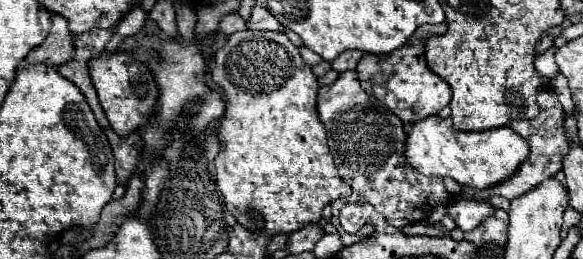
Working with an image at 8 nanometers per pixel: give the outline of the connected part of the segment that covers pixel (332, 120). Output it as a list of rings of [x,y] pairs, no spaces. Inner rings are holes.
[[[341,72],[331,86],[319,90],[317,110],[327,130],[327,140],[339,176],[351,184],[353,192],[345,200],[333,202],[333,218],[349,202],[369,202],[381,212],[389,224],[403,228],[413,222],[425,220],[439,204],[451,204],[453,194],[445,190],[443,180],[437,176],[423,176],[405,160],[405,126],[403,122],[381,102],[369,96],[359,80],[357,72]]]

